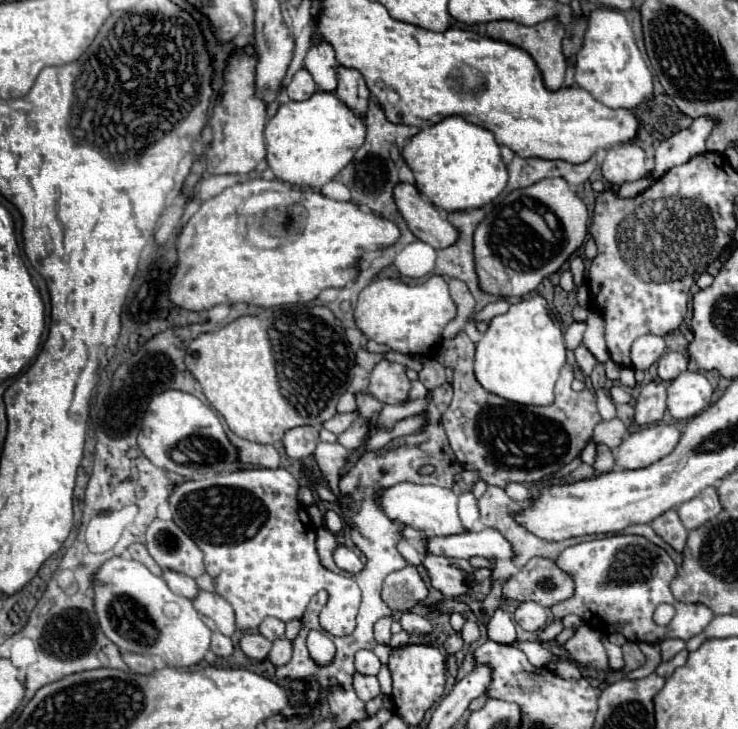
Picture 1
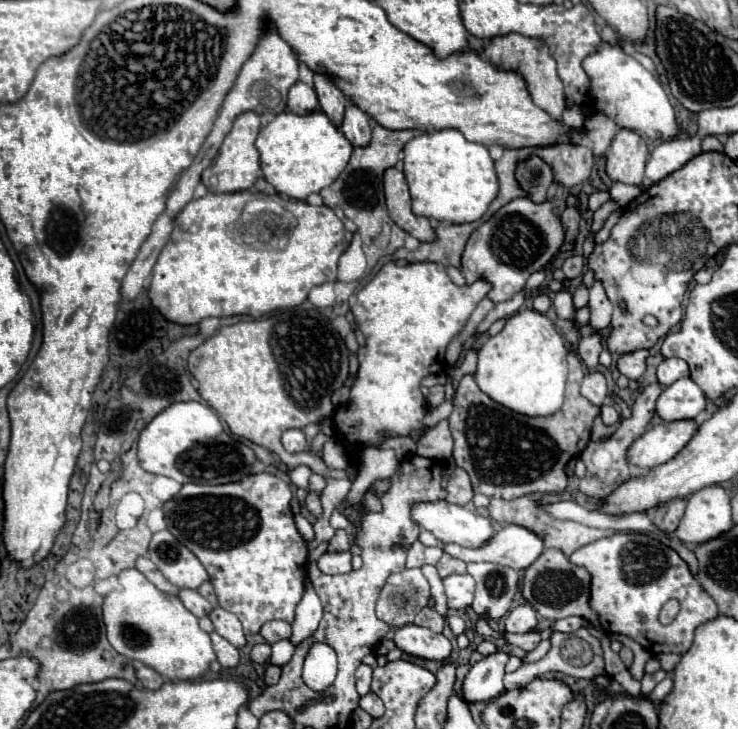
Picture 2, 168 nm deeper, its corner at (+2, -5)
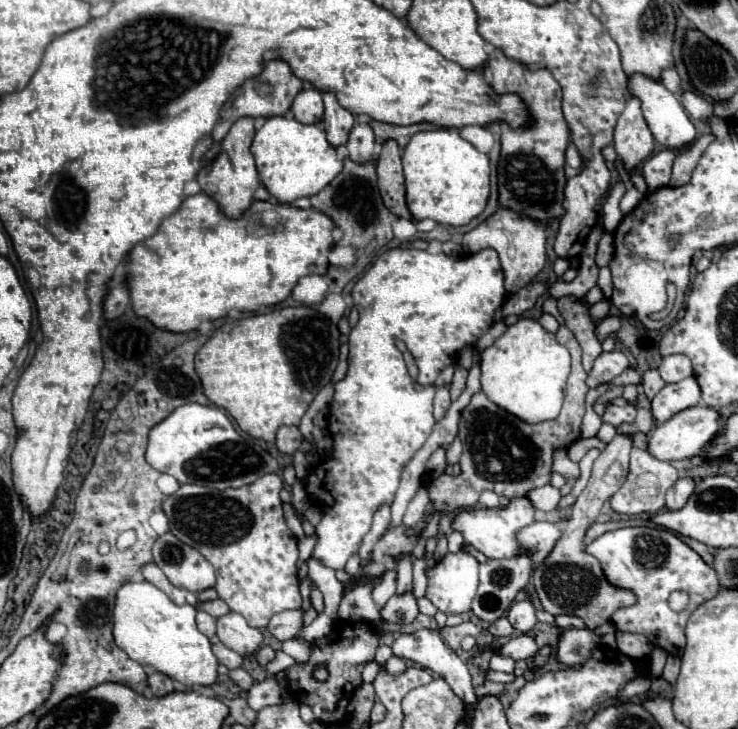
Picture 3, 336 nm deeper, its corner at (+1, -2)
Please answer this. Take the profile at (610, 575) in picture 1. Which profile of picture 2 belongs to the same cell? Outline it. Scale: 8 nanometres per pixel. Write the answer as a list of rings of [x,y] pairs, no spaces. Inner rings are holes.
[[[614,534],[610,538],[602,538],[588,546],[582,546],[574,554],[570,554],[568,560],[590,572],[590,578],[592,578],[590,580],[590,608],[598,614],[602,630],[608,636],[612,634],[630,636],[632,640],[636,640],[642,648],[650,650],[652,654],[662,654],[662,652],[684,654],[694,642],[694,630],[702,626],[704,622],[714,620],[718,616],[718,608],[714,600],[700,588],[698,580],[690,574],[686,562],[674,550],[650,538],[648,534]],[[670,598],[680,602],[680,614],[674,618],[672,624],[662,626],[658,622],[658,614],[660,614],[660,608]]]

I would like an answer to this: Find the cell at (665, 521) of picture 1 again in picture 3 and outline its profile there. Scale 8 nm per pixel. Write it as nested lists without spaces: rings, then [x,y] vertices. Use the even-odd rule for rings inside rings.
[[[691,477],[677,479],[677,483],[667,491],[667,509],[671,509],[671,511],[681,509],[687,503],[693,489],[695,489],[695,481]]]

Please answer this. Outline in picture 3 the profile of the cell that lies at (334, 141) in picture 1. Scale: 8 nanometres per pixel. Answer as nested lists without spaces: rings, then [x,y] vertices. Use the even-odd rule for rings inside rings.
[[[269,117],[265,125],[255,133],[251,153],[255,157],[257,173],[263,187],[283,205],[291,205],[299,197],[311,197],[323,187],[327,187],[333,181],[333,177],[341,173],[341,163],[343,163],[341,159],[337,159],[335,147],[327,143],[325,129],[321,125],[303,125],[293,117]]]

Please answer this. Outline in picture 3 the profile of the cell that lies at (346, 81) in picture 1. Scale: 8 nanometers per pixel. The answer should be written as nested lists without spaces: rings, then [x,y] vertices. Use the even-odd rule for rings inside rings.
[[[355,125],[347,141],[349,159],[353,163],[367,163],[375,159],[375,139],[369,125]]]

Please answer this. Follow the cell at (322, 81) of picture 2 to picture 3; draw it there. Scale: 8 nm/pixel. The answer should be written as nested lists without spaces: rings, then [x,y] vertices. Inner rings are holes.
[[[325,93],[323,101],[325,101],[323,127],[325,127],[325,133],[327,133],[327,141],[333,147],[345,145],[347,139],[349,139],[349,133],[355,125],[355,117],[337,103],[337,97],[333,93]]]

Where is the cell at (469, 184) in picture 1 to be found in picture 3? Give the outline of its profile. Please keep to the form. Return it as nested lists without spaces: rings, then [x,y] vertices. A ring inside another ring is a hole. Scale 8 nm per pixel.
[[[453,129],[421,131],[403,149],[403,175],[407,187],[407,207],[415,221],[433,219],[441,225],[467,225],[487,205],[489,159]]]

